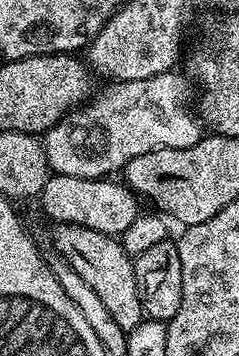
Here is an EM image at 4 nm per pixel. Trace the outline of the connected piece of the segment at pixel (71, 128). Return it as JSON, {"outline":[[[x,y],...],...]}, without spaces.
{"outline":[[[172,70],[143,81],[110,82],[110,87],[98,90],[80,107],[64,115],[43,135],[50,172],[104,179],[112,176],[112,171],[120,172],[127,161],[143,153],[155,149],[187,149],[198,143],[203,138],[203,127],[195,118],[194,108],[193,111],[189,108],[190,80],[177,74]]]}

